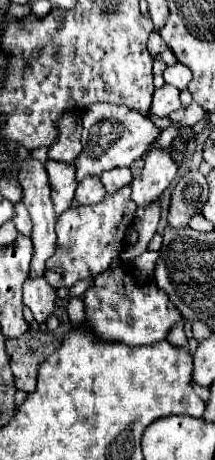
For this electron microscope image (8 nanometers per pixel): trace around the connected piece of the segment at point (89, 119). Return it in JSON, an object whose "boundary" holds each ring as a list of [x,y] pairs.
{"boundary":[[[92,104],[82,110],[82,140],[84,150],[74,162],[78,174],[76,178],[82,180],[86,176],[100,176],[104,170],[118,168],[118,166],[130,166],[138,158],[146,156],[154,144],[154,140],[160,136],[160,128],[140,112],[120,106],[120,104]]]}

